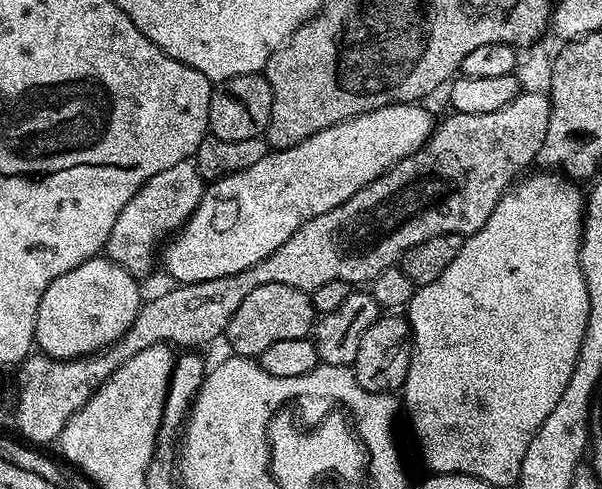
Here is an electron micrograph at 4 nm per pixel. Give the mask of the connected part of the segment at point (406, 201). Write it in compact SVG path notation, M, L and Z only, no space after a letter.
M522 92L514 100L510 100L510 104L506 104L506 108L498 108L498 112L482 112L482 116L470 116L469 114L449 113L449 118L444 123L437 125L433 129L432 136L421 150L414 152L410 156L406 156L406 160L402 160L394 168L387 170L384 175L378 180L374 180L366 188L362 188L358 192L354 192L354 196L350 196L350 200L346 200L346 204L338 204L338 208L330 208L330 212L322 212L322 216L314 216L314 220L310 220L306 224L302 224L302 228L298 228L298 232L294 232L294 236L290 236L290 240L286 240L286 244L282 244L282 248L278 248L270 256L266 256L266 260L262 260L258 264L254 264L249 270L238 272L229 278L219 278L218 280L206 280L205 282L189 282L187 284L176 284L165 294L160 294L157 298L152 298L143 303L138 312L138 316L134 316L134 324L130 324L128 331L116 341L113 346L108 346L105 350L99 350L96 354L87 354L84 358L49 358L46 354L39 352L33 353L31 356L19 363L16 374L16 426L25 434L23 437L29 443L40 444L38 442L55 443L60 437L62 428L67 424L69 418L72 418L84 407L90 400L90 396L94 396L94 392L100 387L105 380L118 369L123 362L130 360L130 356L138 356L138 352L142 352L142 348L150 348L154 344L163 342L171 344L173 347L179 348L200 348L196 346L204 346L207 342L212 342L217 337L223 335L225 328L230 324L230 316L234 316L238 304L242 304L242 300L246 300L246 296L250 296L250 292L254 292L254 288L258 288L262 284L290 284L299 290L311 292L314 288L318 288L321 284L326 284L330 280L342 280L349 284L355 282L371 283L373 278L378 276L378 272L386 272L386 268L397 265L400 260L400 255L404 254L410 248L414 248L414 244L422 244L422 240L430 240L430 236L446 236L447 234L459 234L467 236L478 232L482 228L482 224L486 224L486 220L490 220L490 212L494 212L494 208L498 204L498 200L508 187L513 185L529 169L527 168L531 162L535 163L540 156L540 149L546 140L546 124L550 120L550 112L552 111L552 103L547 93L528 94Z

